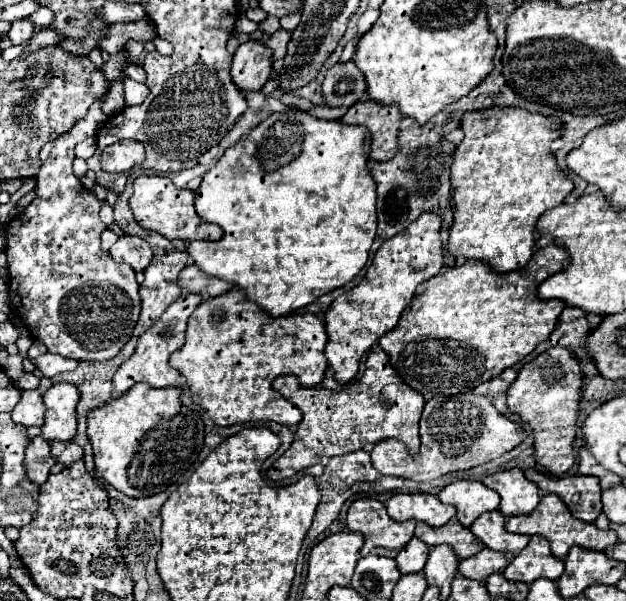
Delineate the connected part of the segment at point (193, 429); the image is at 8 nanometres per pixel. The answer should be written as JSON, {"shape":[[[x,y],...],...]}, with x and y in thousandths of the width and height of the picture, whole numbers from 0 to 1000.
{"shape":[[[228,637],[209,644],[196,661],[149,681],[139,691],[139,727],[152,757],[152,794],[174,804],[203,827],[238,827],[264,817],[283,804],[292,787],[305,780],[324,744],[324,700],[318,687],[299,681],[289,664],[286,644],[244,647]]]}

